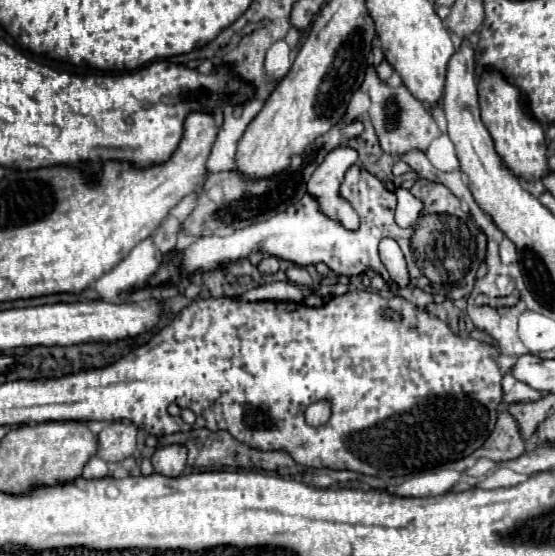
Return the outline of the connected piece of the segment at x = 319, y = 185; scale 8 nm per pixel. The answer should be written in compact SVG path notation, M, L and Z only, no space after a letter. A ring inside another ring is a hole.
M332 149L332 153L328 153L328 157L324 157L324 161L316 167L306 187L306 193L320 201L320 209L324 209L328 217L336 217L336 221L340 221L346 229L358 229L360 225L358 213L340 197L340 183L352 163L358 163L354 149Z

